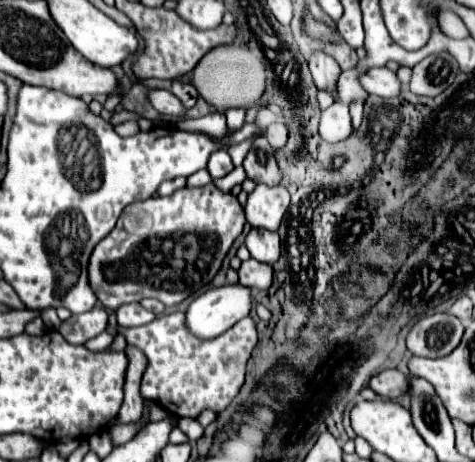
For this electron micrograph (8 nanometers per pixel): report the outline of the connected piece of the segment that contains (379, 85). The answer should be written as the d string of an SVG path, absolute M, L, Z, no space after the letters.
M374 67L366 71L360 83L366 89L366 93L378 97L398 97L398 93L402 93L402 83L398 81L396 73L386 67Z

